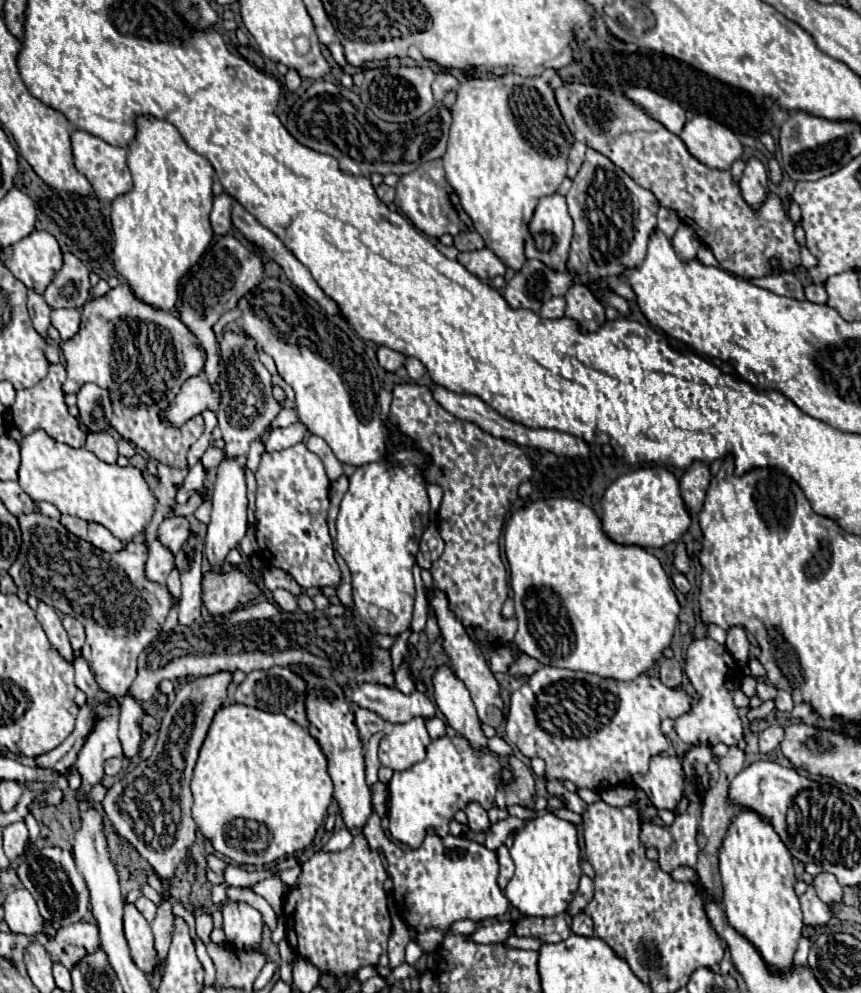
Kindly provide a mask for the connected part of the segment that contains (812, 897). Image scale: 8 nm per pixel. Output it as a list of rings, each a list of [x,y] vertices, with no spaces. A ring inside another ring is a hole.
[[[813,884],[807,886],[807,892],[799,898],[803,910],[803,922],[807,926],[825,926],[831,918],[831,908],[819,900]]]

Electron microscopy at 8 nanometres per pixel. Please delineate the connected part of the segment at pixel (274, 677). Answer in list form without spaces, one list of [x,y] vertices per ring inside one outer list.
[[[273,666],[269,670],[253,670],[253,674],[247,674],[247,678],[235,690],[235,702],[255,706],[267,712],[281,712],[287,718],[295,720],[297,724],[307,726],[303,700],[305,700],[305,682],[293,670],[281,666]]]

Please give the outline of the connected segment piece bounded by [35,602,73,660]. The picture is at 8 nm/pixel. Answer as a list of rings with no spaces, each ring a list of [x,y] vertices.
[[[39,602],[37,606],[37,620],[41,622],[47,638],[51,640],[53,648],[57,648],[67,660],[73,660],[73,650],[71,650],[71,644],[69,644],[69,638],[67,638],[67,632],[61,624],[61,618],[59,614],[55,612],[55,608],[47,606],[45,602]]]

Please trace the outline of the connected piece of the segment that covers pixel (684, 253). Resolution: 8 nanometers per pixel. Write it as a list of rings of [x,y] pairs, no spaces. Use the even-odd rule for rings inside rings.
[[[681,224],[681,226],[677,228],[677,232],[675,232],[675,236],[673,236],[671,242],[673,242],[673,248],[675,248],[677,256],[679,256],[681,260],[685,260],[685,262],[693,260],[695,254],[697,254],[697,248],[701,246],[699,236],[697,236],[695,230],[693,230],[691,226],[687,226],[687,224]]]

